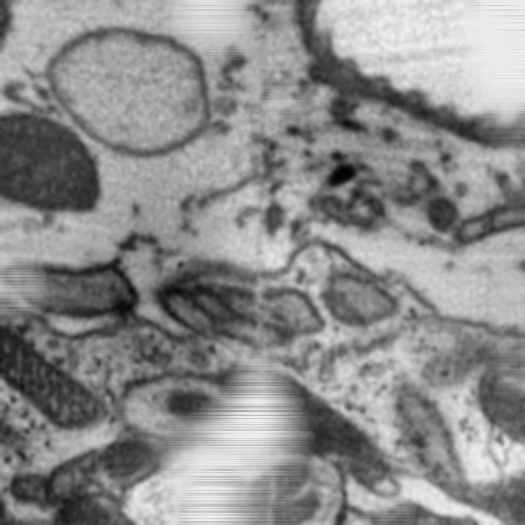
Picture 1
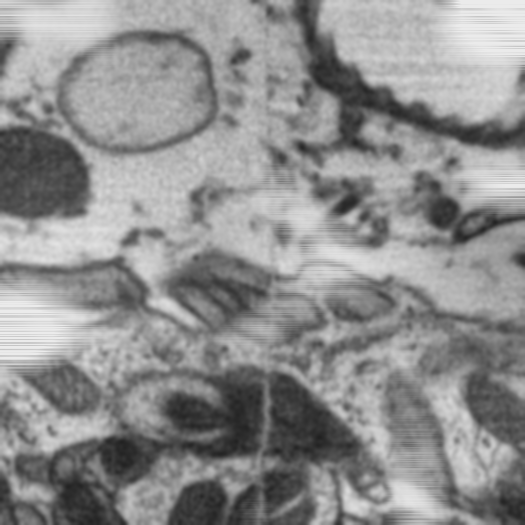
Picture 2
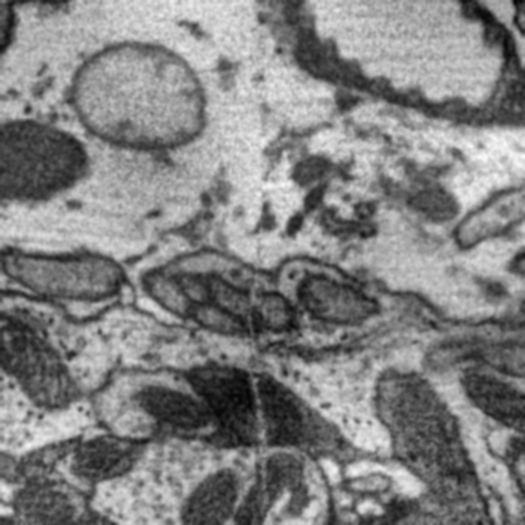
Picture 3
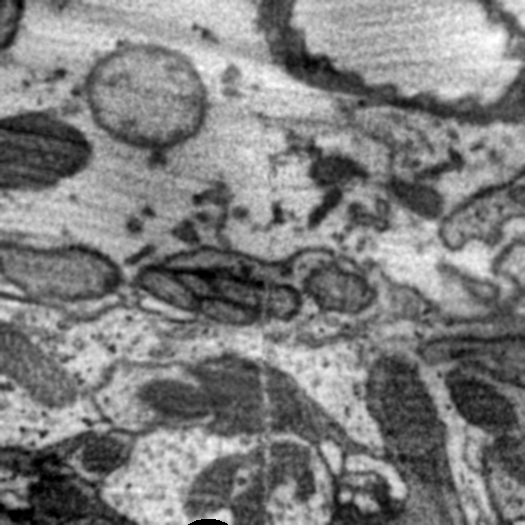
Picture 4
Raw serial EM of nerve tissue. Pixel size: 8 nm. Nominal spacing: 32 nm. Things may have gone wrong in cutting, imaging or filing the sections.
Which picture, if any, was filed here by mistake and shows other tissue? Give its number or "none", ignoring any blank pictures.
none

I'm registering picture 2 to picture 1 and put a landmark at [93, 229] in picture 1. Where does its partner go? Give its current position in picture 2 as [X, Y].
[85, 232]

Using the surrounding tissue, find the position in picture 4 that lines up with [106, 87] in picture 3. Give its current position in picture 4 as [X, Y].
[117, 84]

